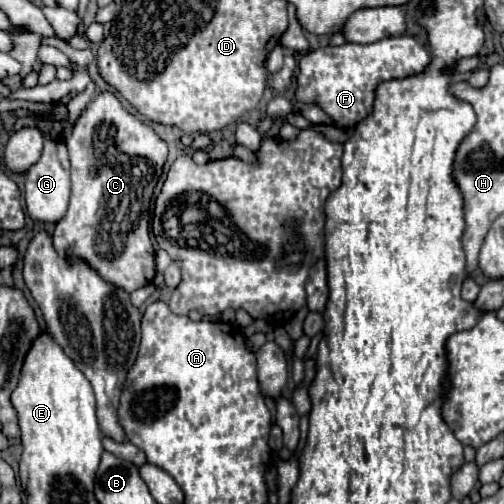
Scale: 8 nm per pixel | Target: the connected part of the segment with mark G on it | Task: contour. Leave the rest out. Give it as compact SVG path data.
M44 135L42 155L40 155L38 163L34 163L26 171L24 199L26 199L28 215L34 221L56 223L58 219L62 219L62 215L66 213L66 207L68 207L68 199L70 199L70 161L68 161L68 149L66 149L64 139L54 139L50 135Z

